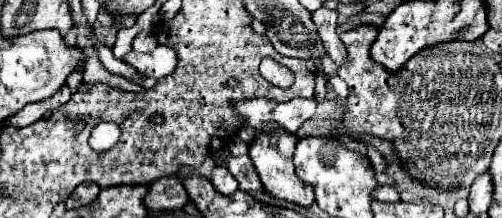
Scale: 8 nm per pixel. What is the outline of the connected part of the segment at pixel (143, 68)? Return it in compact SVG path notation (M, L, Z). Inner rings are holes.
M158 45L150 53L130 51L130 53L124 55L124 61L128 65L136 67L146 77L162 79L162 77L170 75L176 69L176 65L178 65L178 53L176 53L176 49L172 49L168 45Z

